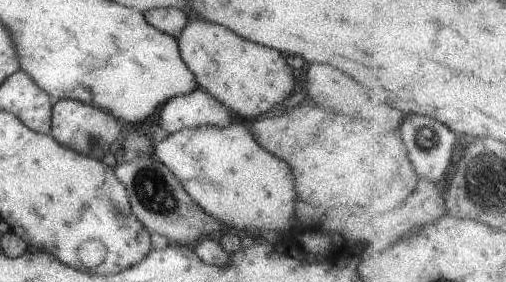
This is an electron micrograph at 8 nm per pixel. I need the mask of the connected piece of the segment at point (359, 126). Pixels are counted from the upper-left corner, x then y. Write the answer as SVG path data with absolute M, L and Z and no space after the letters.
M302 104L302 108L292 108L292 112L262 118L261 120L248 120L248 128L254 140L274 156L280 156L290 170L294 172L293 183L296 190L296 200L302 200L310 206L364 206L366 210L394 210L400 206L418 184L418 176L408 162L408 150L398 132L382 132L366 128L366 122L348 118L344 114L332 114L318 106Z

